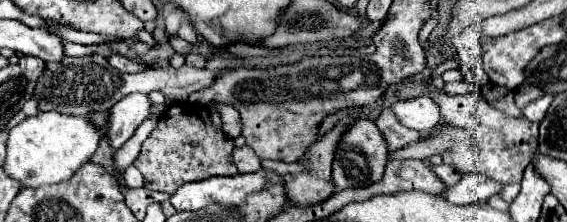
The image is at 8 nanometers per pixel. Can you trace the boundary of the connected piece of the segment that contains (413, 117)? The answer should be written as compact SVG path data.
M428 93L416 99L410 99L410 101L400 101L392 105L392 111L400 119L400 123L404 123L410 129L422 131L422 133L434 129L440 123L440 109L436 101L428 97Z

